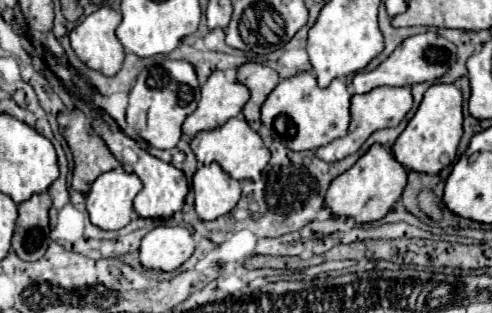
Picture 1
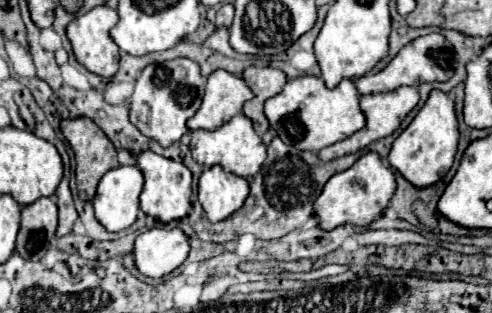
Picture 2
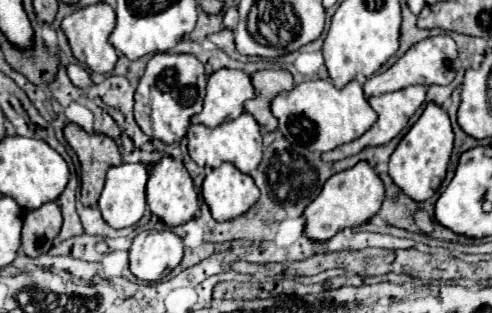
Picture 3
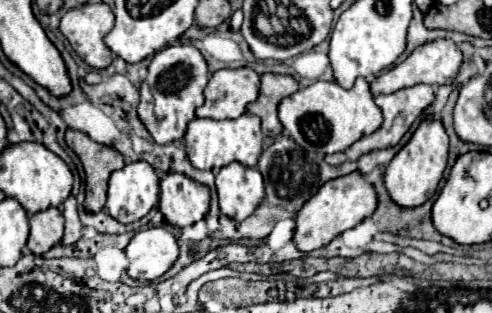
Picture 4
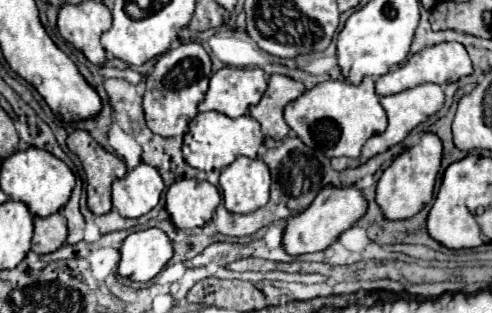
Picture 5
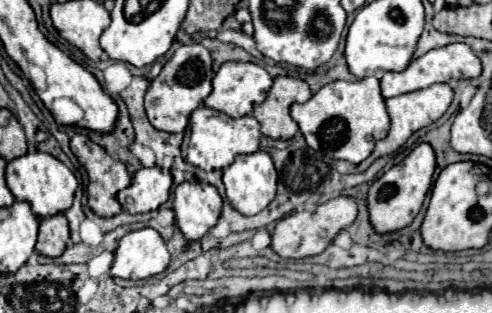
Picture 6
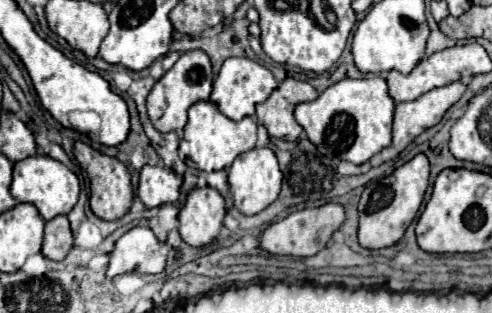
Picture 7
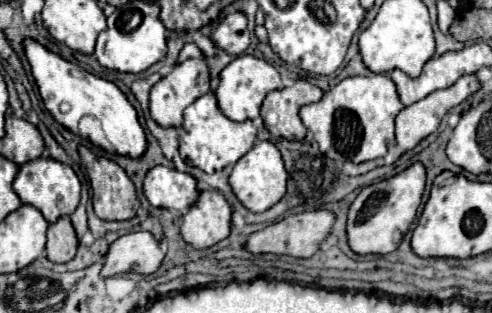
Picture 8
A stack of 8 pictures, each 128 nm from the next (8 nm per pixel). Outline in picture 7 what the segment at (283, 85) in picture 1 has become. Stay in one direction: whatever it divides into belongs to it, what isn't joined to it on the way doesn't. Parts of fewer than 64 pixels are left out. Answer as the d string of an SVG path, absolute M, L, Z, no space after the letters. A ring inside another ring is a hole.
M382 76L362 80L340 80L328 86L316 100L302 102L294 110L296 122L306 130L308 140L324 156L348 160L354 164L368 162L376 152L392 144L394 100L388 96L388 84Z

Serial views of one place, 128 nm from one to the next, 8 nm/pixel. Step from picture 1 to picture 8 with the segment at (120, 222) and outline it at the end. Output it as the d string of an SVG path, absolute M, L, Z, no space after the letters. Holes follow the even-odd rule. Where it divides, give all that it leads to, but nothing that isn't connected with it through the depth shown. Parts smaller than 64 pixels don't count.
M154 166L144 178L144 196L154 208L188 210L198 200L196 180L166 166Z

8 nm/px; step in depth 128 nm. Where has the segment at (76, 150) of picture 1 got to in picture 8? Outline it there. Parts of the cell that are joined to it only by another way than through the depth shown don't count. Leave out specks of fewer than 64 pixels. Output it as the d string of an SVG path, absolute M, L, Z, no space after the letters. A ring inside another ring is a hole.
M80 146L78 154L80 154L82 164L86 166L88 176L90 176L92 204L94 204L96 216L102 220L130 220L130 218L134 218L136 210L140 208L140 202L136 196L136 188L134 188L132 180L126 176L126 172L116 162L92 154L86 146Z

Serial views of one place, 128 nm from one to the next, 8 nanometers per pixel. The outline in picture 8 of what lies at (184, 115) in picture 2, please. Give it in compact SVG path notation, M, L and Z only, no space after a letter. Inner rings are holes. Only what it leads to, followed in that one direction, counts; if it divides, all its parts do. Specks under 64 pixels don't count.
M190 58L172 68L168 76L164 76L160 82L152 86L150 92L150 116L160 124L162 128L178 128L182 126L182 112L186 106L190 106L196 98L206 94L210 90L210 76L208 66L204 58Z

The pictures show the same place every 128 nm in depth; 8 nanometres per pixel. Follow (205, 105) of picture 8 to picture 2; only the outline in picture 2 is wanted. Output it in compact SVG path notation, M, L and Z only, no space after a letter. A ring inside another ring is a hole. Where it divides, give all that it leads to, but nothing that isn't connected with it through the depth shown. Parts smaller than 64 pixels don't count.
M244 114L234 116L230 122L222 124L218 130L212 130L212 132L210 130L194 130L190 150L192 150L192 158L200 166L220 164L224 170L234 172L236 176L242 176L242 178L254 176L266 160L266 146L262 142L262 138L254 132L252 122Z

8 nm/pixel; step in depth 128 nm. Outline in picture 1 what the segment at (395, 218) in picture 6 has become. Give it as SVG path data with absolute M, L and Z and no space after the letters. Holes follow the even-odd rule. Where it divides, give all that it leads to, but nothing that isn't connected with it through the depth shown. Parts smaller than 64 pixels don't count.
M434 84L424 92L424 98L392 146L394 158L410 170L424 174L438 174L454 162L462 138L462 92L454 84Z

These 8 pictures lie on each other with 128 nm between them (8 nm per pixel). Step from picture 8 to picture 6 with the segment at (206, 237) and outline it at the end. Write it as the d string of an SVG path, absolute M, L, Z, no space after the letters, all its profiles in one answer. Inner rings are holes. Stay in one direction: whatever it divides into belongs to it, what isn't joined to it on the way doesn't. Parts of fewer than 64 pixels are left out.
M182 182L174 188L172 210L184 238L200 240L218 222L222 198L208 182Z

